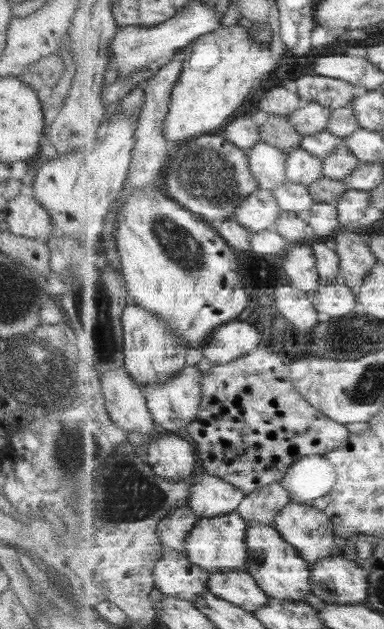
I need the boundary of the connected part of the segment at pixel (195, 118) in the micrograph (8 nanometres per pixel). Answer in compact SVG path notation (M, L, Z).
M238 23L203 35L183 53L185 69L174 89L164 131L168 142L174 142L176 146L186 140L221 133L233 119L234 113L244 105L246 97L250 97L252 88L273 77L282 60L277 62L270 43L259 43Z

